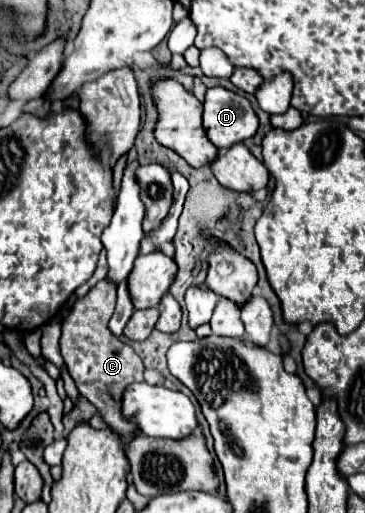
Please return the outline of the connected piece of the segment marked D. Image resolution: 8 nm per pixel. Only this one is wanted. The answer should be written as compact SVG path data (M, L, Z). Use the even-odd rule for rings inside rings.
M211 87L203 101L203 127L219 149L243 143L257 133L259 119L249 101L229 89Z

